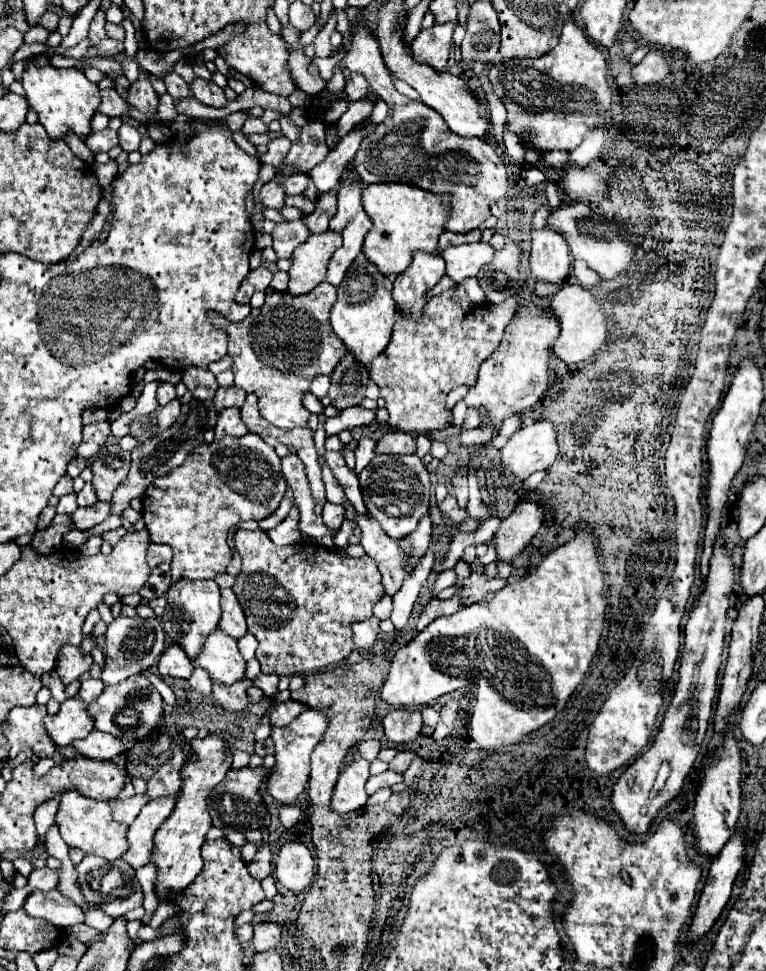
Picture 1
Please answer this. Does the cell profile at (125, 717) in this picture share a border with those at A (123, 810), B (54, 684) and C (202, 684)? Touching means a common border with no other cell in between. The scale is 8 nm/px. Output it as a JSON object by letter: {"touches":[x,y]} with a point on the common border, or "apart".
{"A":"apart","B":"apart","C":"apart"}

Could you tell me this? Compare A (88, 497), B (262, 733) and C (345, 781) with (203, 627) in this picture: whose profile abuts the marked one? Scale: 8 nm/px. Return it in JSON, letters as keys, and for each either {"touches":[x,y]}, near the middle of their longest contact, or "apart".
{"A":"apart","B":"apart","C":"apart"}

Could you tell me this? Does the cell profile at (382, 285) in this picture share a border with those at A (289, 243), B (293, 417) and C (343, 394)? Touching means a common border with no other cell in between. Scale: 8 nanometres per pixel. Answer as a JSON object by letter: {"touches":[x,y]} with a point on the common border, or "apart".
{"A":"apart","B":{"touches":[330,323]},"C":{"touches":[358,360]}}

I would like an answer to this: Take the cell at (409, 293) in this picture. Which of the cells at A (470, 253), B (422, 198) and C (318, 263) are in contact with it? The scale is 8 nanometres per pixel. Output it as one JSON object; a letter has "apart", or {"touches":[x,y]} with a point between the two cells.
{"A":{"touches":[443,261]},"B":{"touches":[412,261]},"C":"apart"}

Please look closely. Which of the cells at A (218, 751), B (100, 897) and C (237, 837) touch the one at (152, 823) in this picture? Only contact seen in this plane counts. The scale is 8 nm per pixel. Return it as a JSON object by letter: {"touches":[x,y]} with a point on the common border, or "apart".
{"A":{"touches":[158,828]},"B":{"touches":[127,863]},"C":"apart"}

